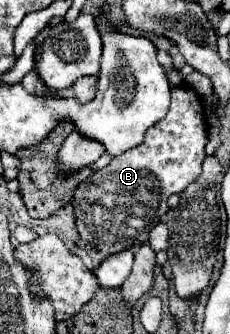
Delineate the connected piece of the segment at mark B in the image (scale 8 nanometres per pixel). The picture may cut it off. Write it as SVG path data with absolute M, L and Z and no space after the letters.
M190 86L172 88L168 114L148 128L144 142L112 158L106 168L92 172L74 190L72 206L80 238L104 258L148 242L150 230L168 212L168 196L186 190L200 176L206 142L202 100Z

